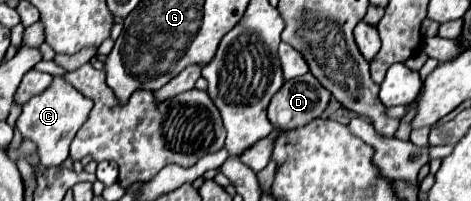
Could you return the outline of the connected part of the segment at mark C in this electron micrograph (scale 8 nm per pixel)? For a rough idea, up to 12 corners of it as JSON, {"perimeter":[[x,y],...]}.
{"perimeter":[[62,77],[22,107],[16,129],[56,167],[92,111]]}

